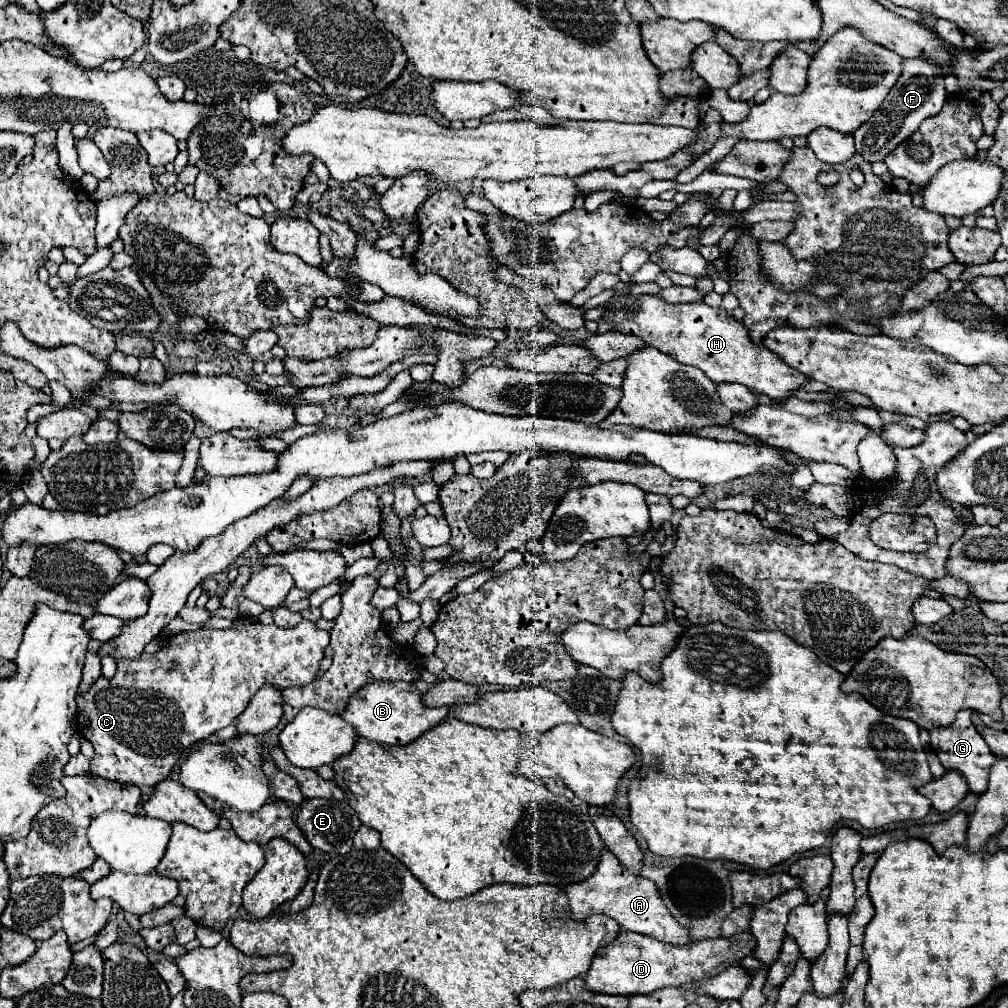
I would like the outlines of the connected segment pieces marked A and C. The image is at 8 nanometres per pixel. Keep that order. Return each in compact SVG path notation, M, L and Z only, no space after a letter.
M608 848L602 850L594 874L582 882L566 886L564 892L570 900L570 916L574 920L586 920L592 914L606 914L612 916L622 930L634 930L670 944L688 942L688 930L678 924L678 920L668 912L656 884L644 876L630 874Z
M244 618L236 620L228 630L198 628L196 632L180 632L170 636L154 654L142 652L140 658L120 658L112 678L100 676L88 692L76 696L80 734L90 740L96 750L90 772L136 786L156 786L160 780L168 778L186 748L238 718L264 684L276 684L282 690L310 684L328 642L330 632L318 628L316 622L310 620L302 620L294 628L280 628L276 624L264 626L258 620Z

